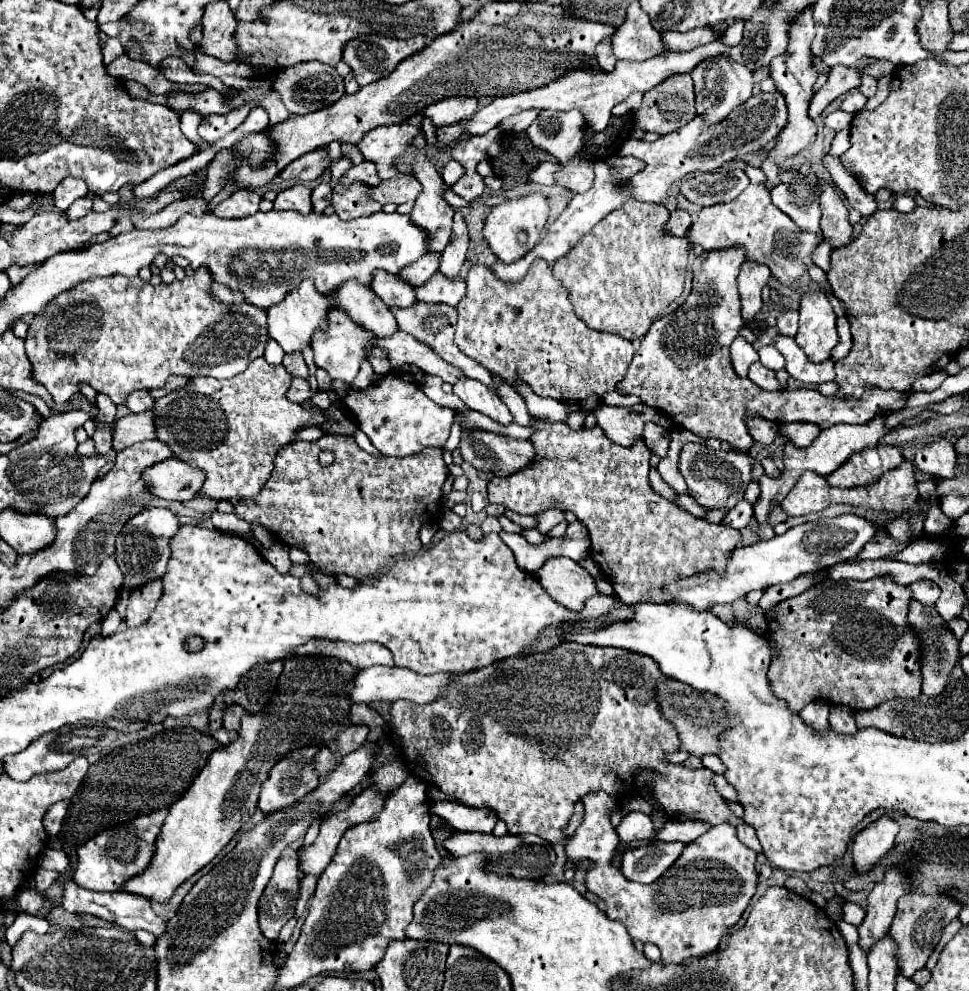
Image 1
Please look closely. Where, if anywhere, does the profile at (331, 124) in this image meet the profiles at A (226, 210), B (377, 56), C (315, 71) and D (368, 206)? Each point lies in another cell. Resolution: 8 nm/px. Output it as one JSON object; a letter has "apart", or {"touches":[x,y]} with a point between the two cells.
{"A":{"touches":[249,187]},"B":{"touches":[395,66]},"C":{"touches":[319,108]},"D":"apart"}

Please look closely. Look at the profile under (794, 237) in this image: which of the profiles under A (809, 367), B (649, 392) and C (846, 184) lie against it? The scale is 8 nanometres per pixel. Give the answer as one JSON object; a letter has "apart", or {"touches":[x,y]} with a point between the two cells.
{"A":"apart","B":{"touches":[730,246]},"C":"apart"}

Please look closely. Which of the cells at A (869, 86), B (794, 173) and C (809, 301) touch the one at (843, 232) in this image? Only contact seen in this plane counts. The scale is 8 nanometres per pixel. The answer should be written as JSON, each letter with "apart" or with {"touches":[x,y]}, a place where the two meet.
{"A":"apart","B":{"touches":[820,207]},"C":"apart"}

